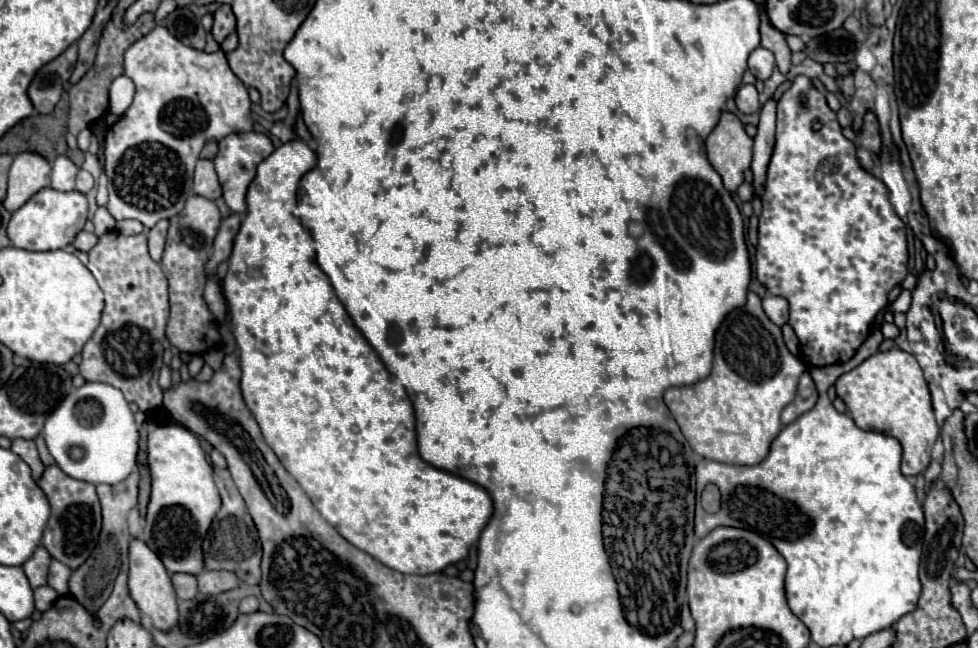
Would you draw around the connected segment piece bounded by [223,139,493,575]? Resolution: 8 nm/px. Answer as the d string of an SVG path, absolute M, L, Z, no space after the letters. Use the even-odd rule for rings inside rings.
M293 139L289 143L283 143L281 147L277 147L257 167L255 181L249 185L249 191L247 191L247 205L249 205L247 217L241 223L241 229L239 229L239 233L235 237L233 255L229 259L229 271L227 271L225 279L223 279L223 295L225 295L227 305L229 305L231 323L233 323L233 335L235 335L235 341L239 345L239 351L241 351L241 369L243 369L241 391L243 391L243 399L247 397L247 407L255 415L255 421L259 423L265 443L279 457L281 465L297 479L297 483L309 495L309 499L313 501L317 511L351 545L359 547L361 551L369 553L371 557L375 557L383 565L387 565L387 567L391 567L395 571L401 571L401 573L411 573L411 575L439 573L447 565L457 563L457 561L467 557L469 547L479 539L483 527L487 525L487 521L493 515L493 501L491 501L491 495L483 487L479 487L479 485L475 485L475 483L471 483L471 481L467 481L467 479L463 479L459 475L453 475L453 473L447 473L443 469L437 469L437 467L433 467L433 465L429 465L429 463L425 463L421 459L421 455L417 451L417 439L415 439L413 405L411 405L403 385L399 381L395 381L387 373L387 369L379 361L375 349L359 333L359 329L351 321L349 313L345 311L341 301L335 297L335 291L333 291L333 285L331 285L329 277L319 269L319 265L315 261L313 237L301 225L301 220L291 213L291 211L296 211L297 209L297 185L299 185L299 179L307 171L311 171L315 167L315 163L317 163L317 155L301 139Z

